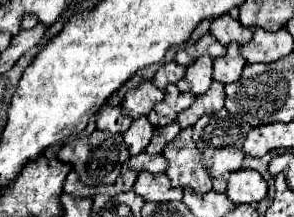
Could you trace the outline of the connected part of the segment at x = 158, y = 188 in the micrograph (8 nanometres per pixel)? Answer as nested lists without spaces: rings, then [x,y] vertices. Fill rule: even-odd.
[[[140,173],[134,183],[134,193],[144,201],[178,201],[182,199],[182,187],[170,187],[170,181],[164,173]]]

